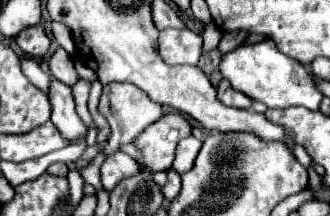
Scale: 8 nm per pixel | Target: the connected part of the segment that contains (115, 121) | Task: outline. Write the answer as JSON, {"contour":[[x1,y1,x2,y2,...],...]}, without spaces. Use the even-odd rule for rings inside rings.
{"contour":[[131,83,105,85,103,95,101,95,101,103,99,103,99,111,103,113,103,117,111,125,111,137,105,147,105,155,115,153,123,143,131,143,145,127,149,127,151,123,155,123,157,119,163,117,163,107,159,103,151,101,145,91,141,91,139,87,135,87]]}

